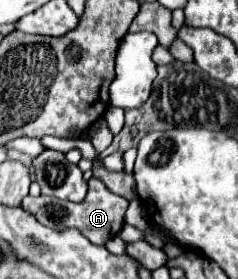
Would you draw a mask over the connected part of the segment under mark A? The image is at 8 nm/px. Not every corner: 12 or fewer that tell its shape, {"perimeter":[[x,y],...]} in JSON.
{"perimeter":[[91,177],[83,203],[27,195],[39,223],[75,227],[95,245],[121,231],[129,201]]}

